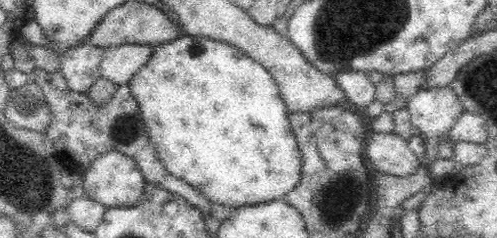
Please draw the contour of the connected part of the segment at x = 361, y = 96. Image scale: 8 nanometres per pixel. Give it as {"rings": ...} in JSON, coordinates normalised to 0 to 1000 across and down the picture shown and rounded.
{"rings":[[[690,303],[674,319],[678,357],[694,382],[712,454],[738,450],[757,420],[759,361],[755,361],[736,311],[726,303]]]}

